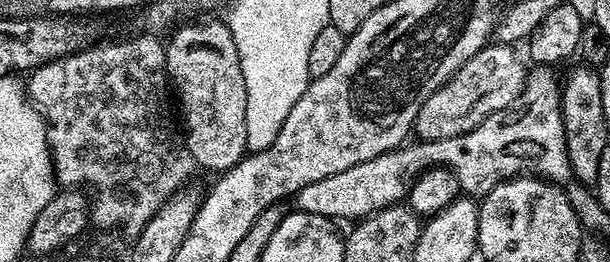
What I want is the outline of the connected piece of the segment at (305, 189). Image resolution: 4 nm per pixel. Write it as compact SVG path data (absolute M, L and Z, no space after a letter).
M549 66L530 67L525 78L525 89L515 98L515 102L511 102L511 106L503 106L503 110L495 110L483 118L475 130L467 130L467 134L442 140L406 142L367 162L339 170L339 174L331 174L331 178L319 178L319 182L303 186L295 197L296 211L311 212L338 221L357 222L372 212L402 203L418 176L434 166L449 168L461 183L462 193L474 198L484 197L502 180L522 174L568 185L573 180L573 171L567 158L563 134L561 86L559 76L551 69Z

